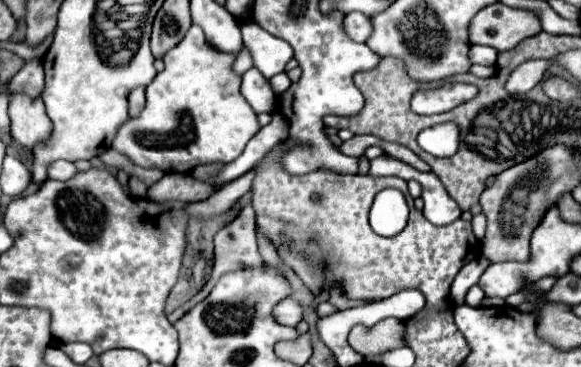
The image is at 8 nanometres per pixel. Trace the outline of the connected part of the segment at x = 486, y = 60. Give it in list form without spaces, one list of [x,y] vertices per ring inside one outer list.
[[[470,45],[468,51],[468,59],[470,63],[480,63],[480,65],[496,65],[496,49],[484,47],[484,45]]]

